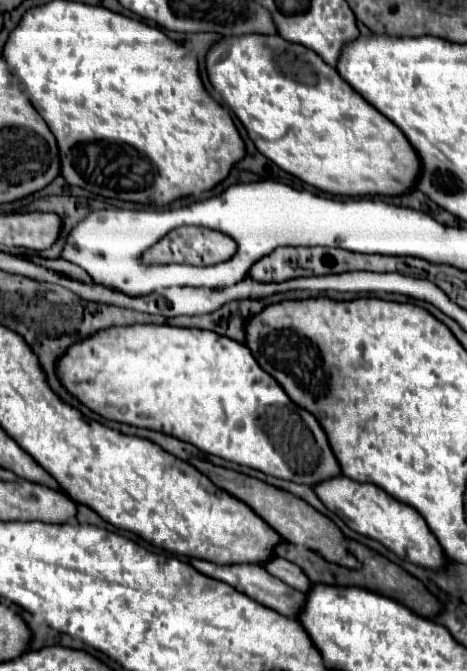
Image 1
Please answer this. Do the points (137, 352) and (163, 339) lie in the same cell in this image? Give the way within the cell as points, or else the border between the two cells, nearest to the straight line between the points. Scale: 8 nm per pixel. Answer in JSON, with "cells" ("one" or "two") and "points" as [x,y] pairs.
{"cells":"one","points":[[153,348]]}

